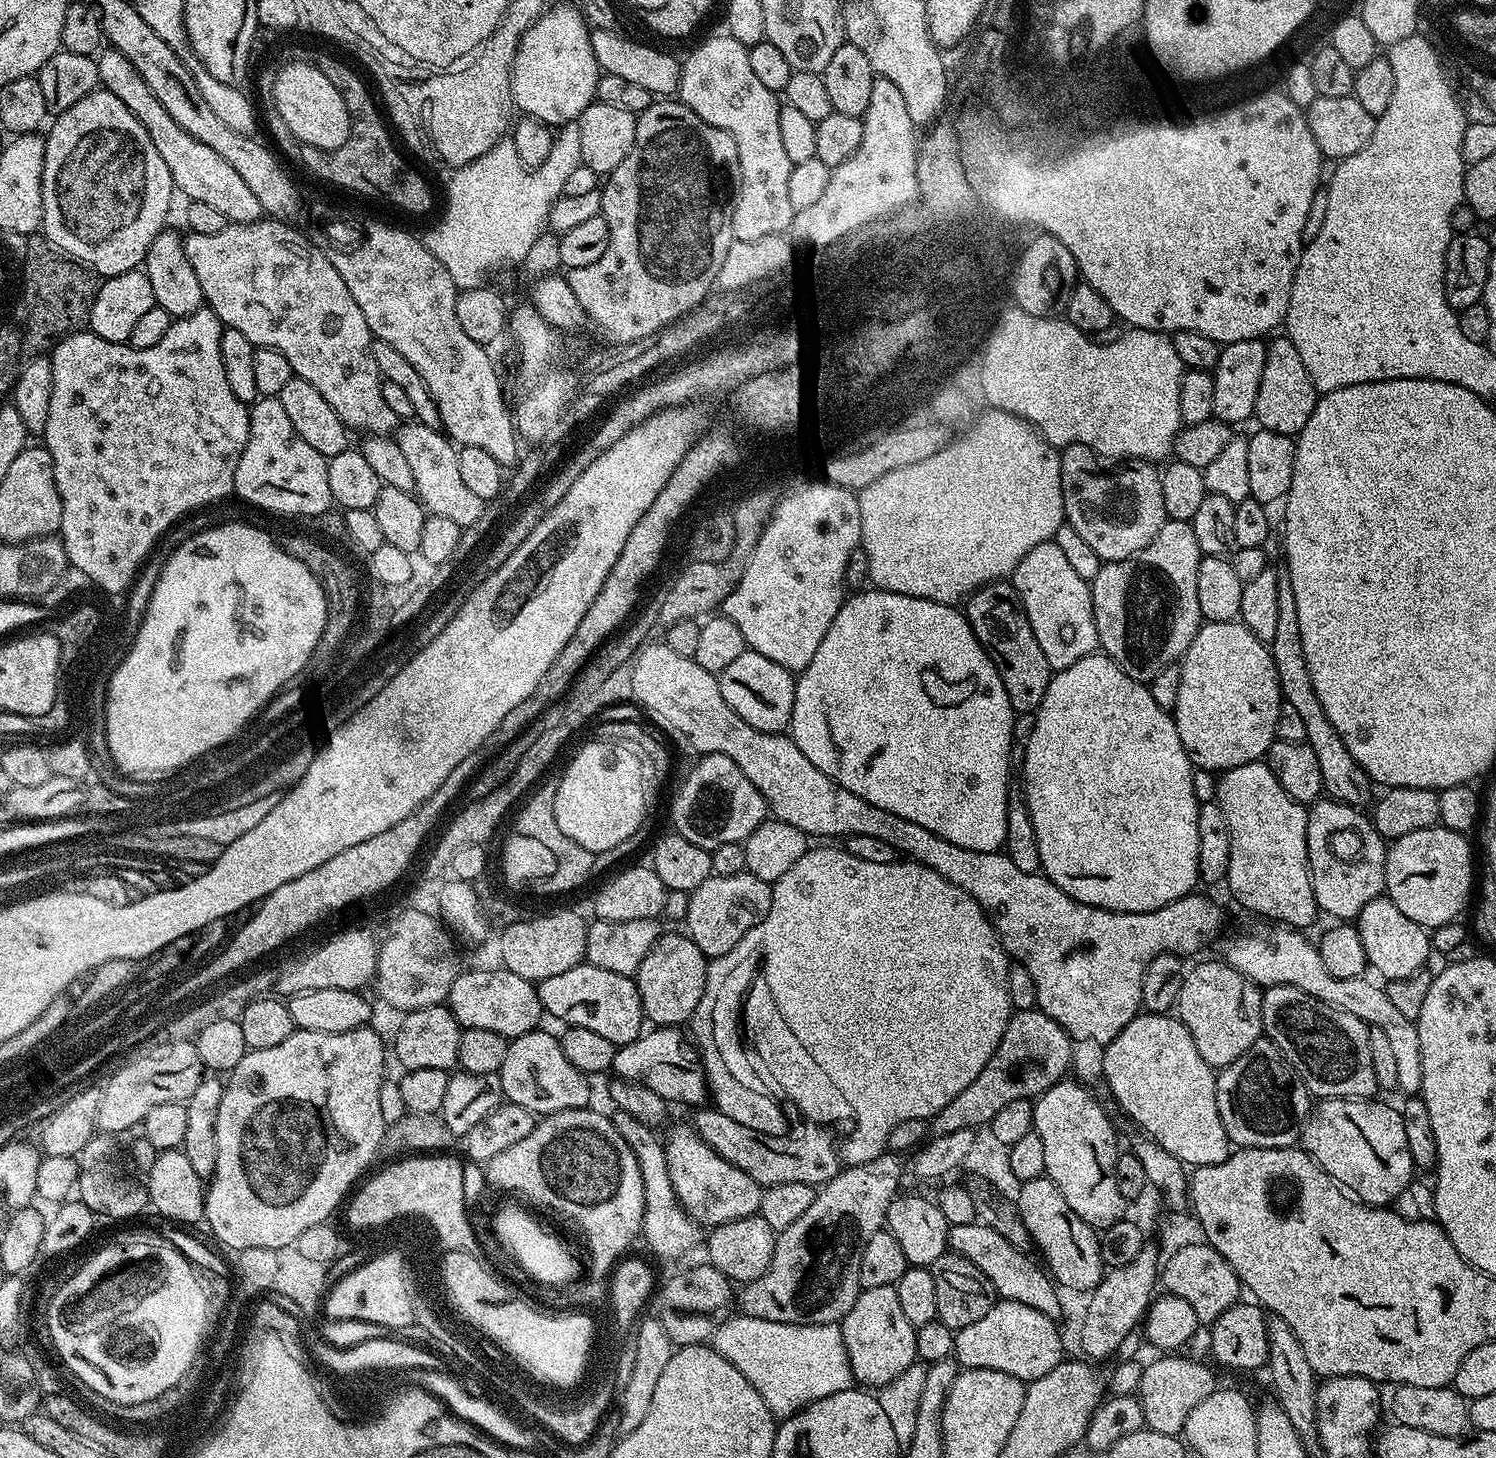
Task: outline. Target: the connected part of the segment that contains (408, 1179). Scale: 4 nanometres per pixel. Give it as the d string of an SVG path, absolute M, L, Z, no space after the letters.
M412 1154L385 1163L388 1165L381 1172L373 1171L351 1193L346 1204L346 1216L358 1225L367 1225L378 1224L391 1216L397 1216L397 1213L421 1212L436 1224L441 1240L448 1247L479 1253L481 1249L476 1241L476 1232L468 1221L470 1208L463 1202L463 1163L448 1155L452 1154Z

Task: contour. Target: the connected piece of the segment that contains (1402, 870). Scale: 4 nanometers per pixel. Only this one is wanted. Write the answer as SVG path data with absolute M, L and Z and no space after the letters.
M1437 826L1414 830L1414 834L1391 841L1384 867L1384 886L1394 906L1398 906L1398 910L1402 910L1410 922L1418 922L1425 930L1431 930L1461 915L1459 912L1467 906L1468 895L1472 892L1472 848L1468 845L1468 839L1465 833Z

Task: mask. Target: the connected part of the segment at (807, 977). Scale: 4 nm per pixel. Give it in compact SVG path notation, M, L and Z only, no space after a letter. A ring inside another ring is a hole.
M809 847L806 854L802 854L802 858L798 858L798 862L794 862L794 866L790 866L790 870L786 870L786 874L782 874L782 878L778 878L772 885L772 901L770 902L770 910L767 911L766 918L758 926L754 926L753 930L748 930L743 935L741 942L734 946L727 955L713 957L709 961L706 984L712 984L712 980L724 980L724 988L720 988L720 996L716 996L716 1000L712 1000L712 1004L739 1004L739 1032L741 1034L745 1047L749 1050L749 1063L756 1066L755 1074L765 1089L769 1103L775 1104L777 1110L787 1111L788 1104L792 1104L794 1110L798 1114L808 1114L810 1118L816 1120L844 1120L844 1124L848 1126L846 1132L846 1142L852 1140L852 1136L856 1136L856 1132L860 1132L860 1112L856 1112L856 1104L852 1104L852 1100L848 1100L848 1092L844 1092L844 1084L840 1084L840 1080L836 1080L836 1063L835 1060L846 1058L850 1062L858 1062L858 1070L874 1070L874 1076L878 1076L880 1082L880 1098L876 1100L876 1110L868 1112L876 1112L872 1114L874 1118L874 1158L885 1155L888 1147L888 1139L890 1138L890 1130L894 1130L894 1126L898 1126L898 1122L906 1122L907 1120L926 1120L931 1121L932 1117L944 1109L950 1102L954 1102L954 1098L958 1098L958 1094L962 1094L962 1090L966 1090L966 1086L970 1086L970 1082L974 1082L974 1078L978 1078L978 1074L982 1074L982 1070L986 1066L986 1062L990 1062L990 1058L994 1054L994 1050L998 1050L998 1042L1002 1042L1002 1034L1006 1034L1006 1026L1008 1019L1012 1017L1013 1006L1010 1002L1010 990L1008 989L1008 965L1010 957L1004 951L1004 945L1000 943L1000 937L996 934L996 928L992 925L992 921L984 915L982 906L974 898L970 898L970 894L966 894L966 890L962 890L958 886L954 886L954 882L950 882L946 878L942 878L942 874L938 874L934 870L930 870L925 864L917 864L915 862L897 862L894 864L883 864L882 862L862 862L862 858L854 858L854 854L850 854L843 847L840 848L816 848ZM780 1004L800 1004L800 1008L792 1008L792 1012L800 1012L800 1016L792 1016L792 1024L788 1022L788 1018L784 1016L784 1008Z

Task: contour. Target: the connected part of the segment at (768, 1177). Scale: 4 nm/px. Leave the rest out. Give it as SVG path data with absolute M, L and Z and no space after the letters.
M712 1106L699 1107L692 1127L704 1142L721 1154L734 1166L750 1174L762 1188L782 1185L786 1182L806 1182L822 1186L832 1180L842 1168L838 1149L832 1144L832 1136L823 1129L798 1134L766 1135L729 1118Z

